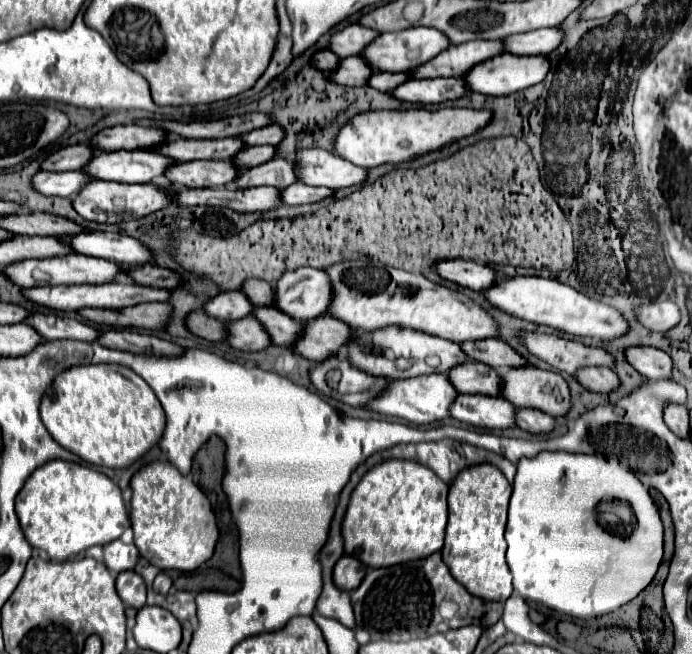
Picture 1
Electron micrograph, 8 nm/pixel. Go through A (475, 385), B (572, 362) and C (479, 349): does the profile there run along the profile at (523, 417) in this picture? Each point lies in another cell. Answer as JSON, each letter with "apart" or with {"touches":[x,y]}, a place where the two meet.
{"A":"apart","B":"apart","C":"apart"}

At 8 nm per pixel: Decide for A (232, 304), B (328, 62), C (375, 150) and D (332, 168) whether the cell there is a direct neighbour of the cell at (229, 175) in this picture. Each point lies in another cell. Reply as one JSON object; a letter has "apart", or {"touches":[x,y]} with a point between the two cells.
{"A":"apart","B":"apart","C":"apart","D":"apart"}

